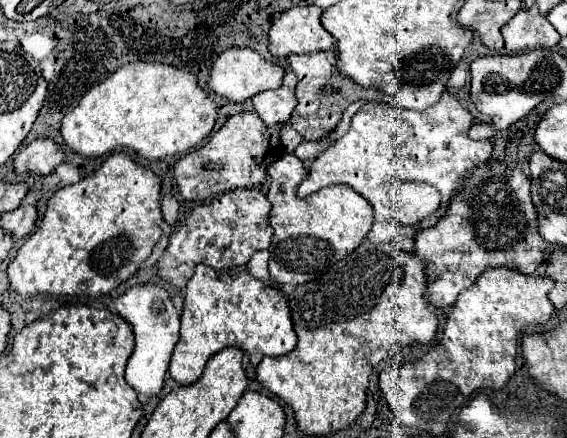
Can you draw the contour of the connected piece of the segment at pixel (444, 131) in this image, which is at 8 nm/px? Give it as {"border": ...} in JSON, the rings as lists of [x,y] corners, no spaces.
{"border":[[[448,91],[440,97],[438,103],[424,111],[366,105],[354,113],[348,133],[314,159],[306,179],[298,185],[296,195],[308,197],[318,189],[336,183],[352,187],[373,207],[374,225],[366,239],[376,245],[386,245],[386,251],[391,246],[400,253],[408,253],[412,249],[418,225],[402,225],[394,217],[392,191],[400,183],[428,183],[440,191],[442,199],[446,199],[448,211],[454,195],[464,191],[464,179],[480,169],[492,153],[492,145],[488,141],[472,141],[468,137],[470,127],[472,115]]]}

